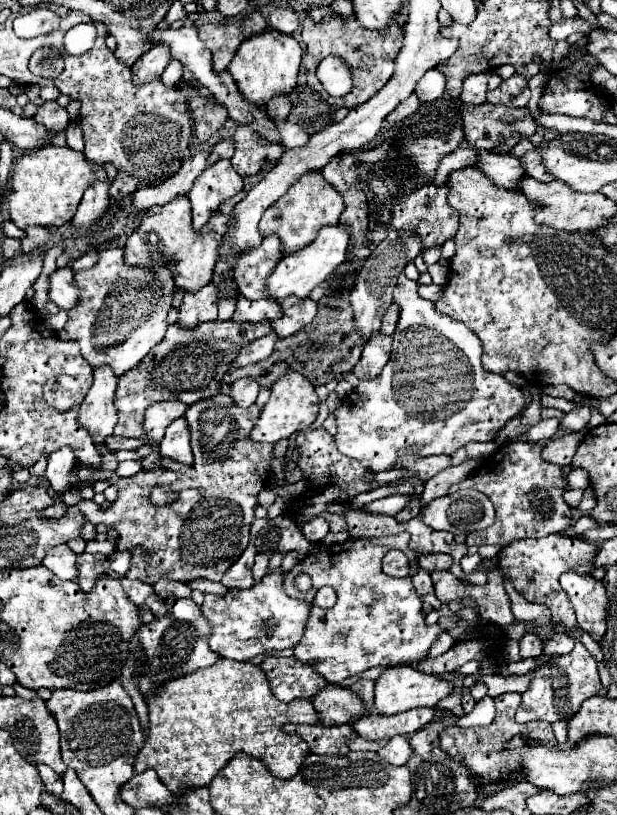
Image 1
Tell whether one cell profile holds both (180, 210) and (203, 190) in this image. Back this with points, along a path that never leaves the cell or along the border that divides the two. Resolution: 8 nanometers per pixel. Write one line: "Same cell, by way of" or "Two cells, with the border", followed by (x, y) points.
Two cells, with the border (187, 195), (191, 204), (191, 224), (195, 232), (200, 232), (204, 225), (208, 224), (210, 217), (214, 213), (219, 212)

